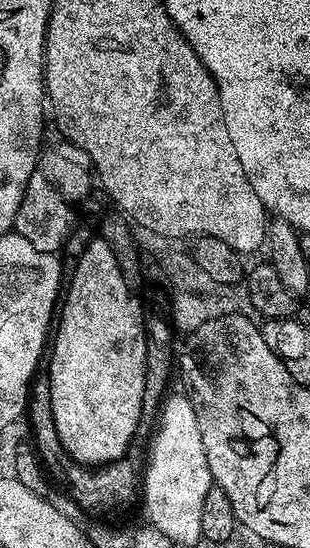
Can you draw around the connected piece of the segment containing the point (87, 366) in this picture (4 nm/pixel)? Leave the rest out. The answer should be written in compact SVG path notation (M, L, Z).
M120 216L117 217L107 218L98 227L97 233L95 229L87 247L81 256L76 258L74 265L77 266L73 269L73 278L70 281L68 278L67 288L63 293L59 320L55 325L51 352L47 357L47 409L53 414L59 443L63 443L68 460L78 461L79 464L90 467L120 461L128 454L125 452L128 451L129 444L135 441L143 407L147 309L143 304L143 292L141 293L141 265L137 262L137 249L133 246L133 237L124 225L126 222Z

